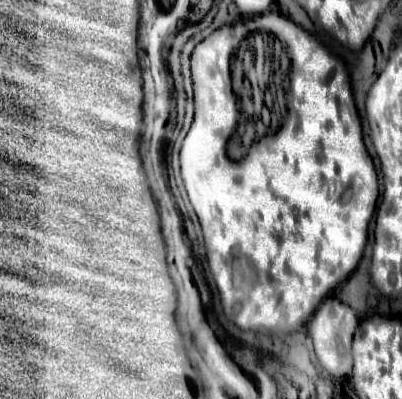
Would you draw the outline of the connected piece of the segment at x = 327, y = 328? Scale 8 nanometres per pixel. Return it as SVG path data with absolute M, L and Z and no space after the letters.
M326 298L308 322L308 332L314 340L316 358L336 378L348 378L352 374L352 336L358 324L358 314L338 298Z

